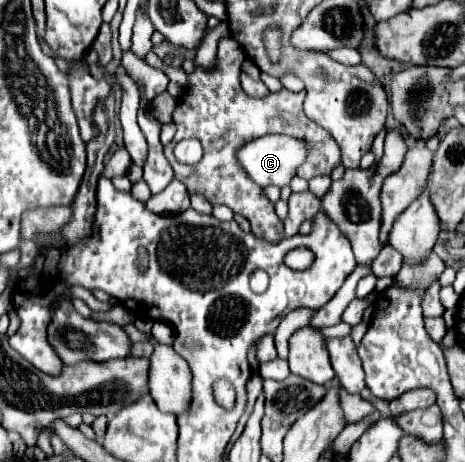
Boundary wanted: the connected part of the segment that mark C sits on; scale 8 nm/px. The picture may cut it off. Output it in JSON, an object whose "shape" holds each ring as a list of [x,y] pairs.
{"shape":[[[273,134],[273,136],[261,136],[251,140],[249,144],[241,146],[239,152],[239,162],[245,168],[245,172],[253,178],[253,182],[257,182],[259,186],[287,186],[297,168],[305,162],[307,158],[307,144],[301,138],[293,138],[293,136],[285,136],[285,134]]]}

